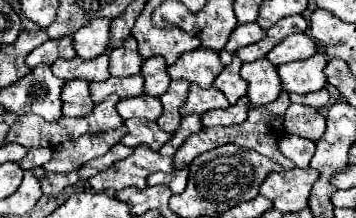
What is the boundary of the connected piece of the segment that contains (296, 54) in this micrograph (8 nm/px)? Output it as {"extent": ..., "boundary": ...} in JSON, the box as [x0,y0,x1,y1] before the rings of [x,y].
{"extent":[266,33,318,65],"boundary":[[[294,33],[294,35],[288,35],[282,43],[278,43],[266,55],[266,59],[274,65],[282,65],[282,63],[290,63],[290,61],[308,59],[316,53],[318,53],[318,49],[316,49],[316,43],[314,43],[312,37],[308,37],[306,33]]]}

